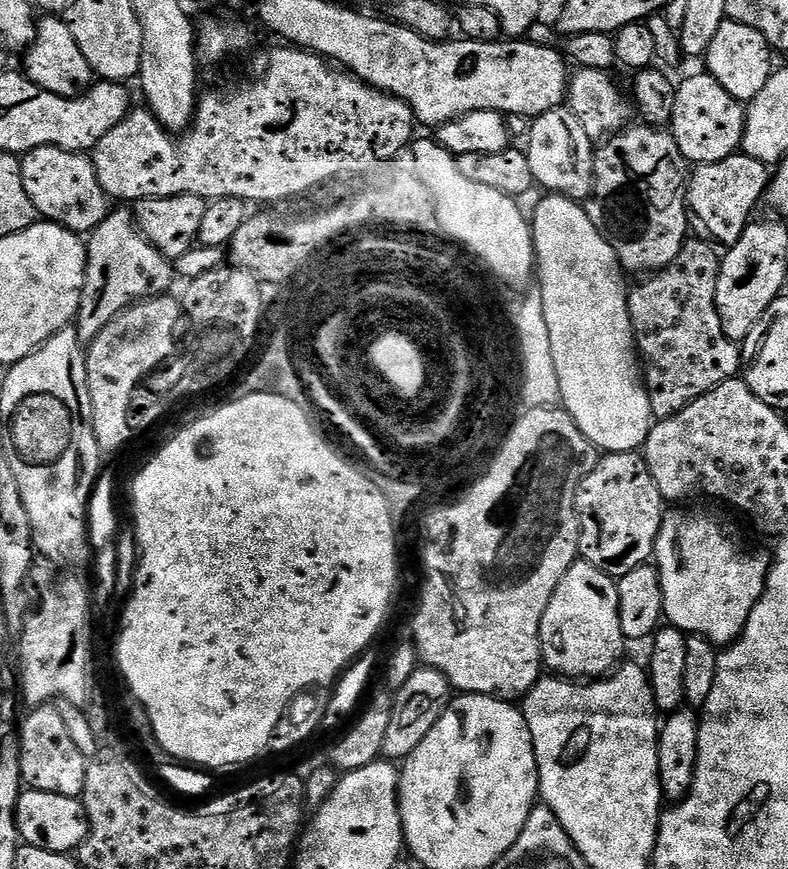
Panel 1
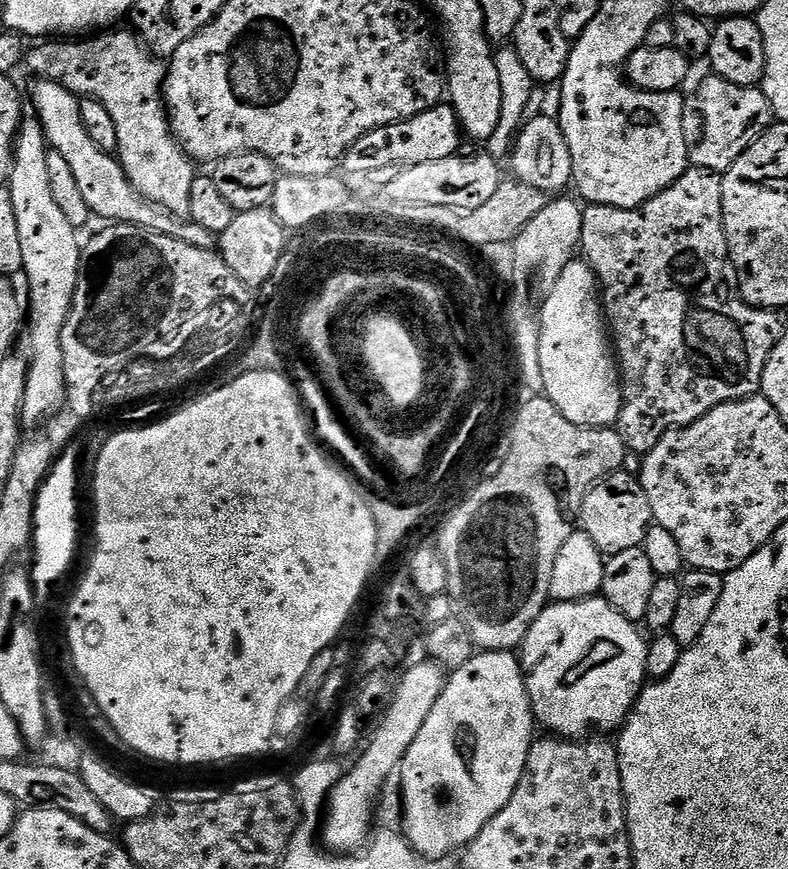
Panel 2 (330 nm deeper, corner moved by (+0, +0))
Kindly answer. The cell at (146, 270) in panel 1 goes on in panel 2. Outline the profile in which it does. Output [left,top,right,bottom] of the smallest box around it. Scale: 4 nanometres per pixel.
[26,30,198,218]

